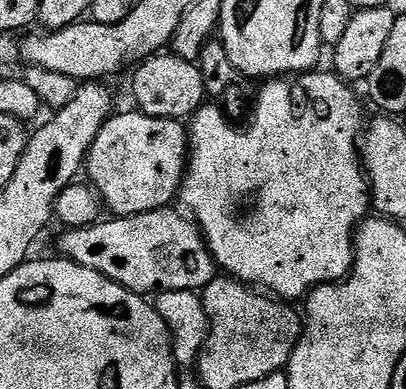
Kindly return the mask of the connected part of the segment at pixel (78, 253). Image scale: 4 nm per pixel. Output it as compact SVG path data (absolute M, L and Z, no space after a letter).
M165 209L146 215L112 217L109 223L101 221L77 231L68 229L60 239L59 254L73 263L81 263L86 269L102 273L127 291L200 293L217 278L218 268L212 254L204 246L195 222L180 215L175 215L172 209Z

